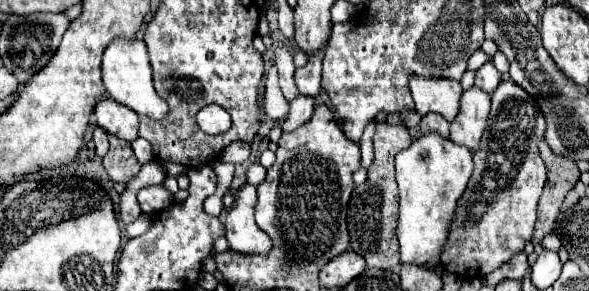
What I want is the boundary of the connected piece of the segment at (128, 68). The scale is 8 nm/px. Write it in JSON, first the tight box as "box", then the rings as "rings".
{"box":[102,38,168,120],"rings":[[[114,38],[108,44],[108,48],[104,50],[104,56],[102,56],[102,80],[104,80],[108,94],[114,100],[136,110],[138,114],[148,114],[148,116],[160,120],[168,112],[168,106],[164,104],[164,100],[156,94],[156,90],[152,86],[152,70],[148,64],[146,44],[142,38],[132,38],[132,40]]]}

